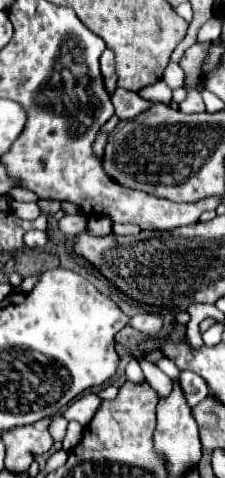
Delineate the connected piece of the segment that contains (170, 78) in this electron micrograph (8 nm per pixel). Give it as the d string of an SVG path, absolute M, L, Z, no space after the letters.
M170 62L168 68L166 68L166 72L164 72L164 78L162 78L162 80L164 80L172 90L182 88L182 84L184 84L184 72L182 72L182 68L180 68L178 64Z

